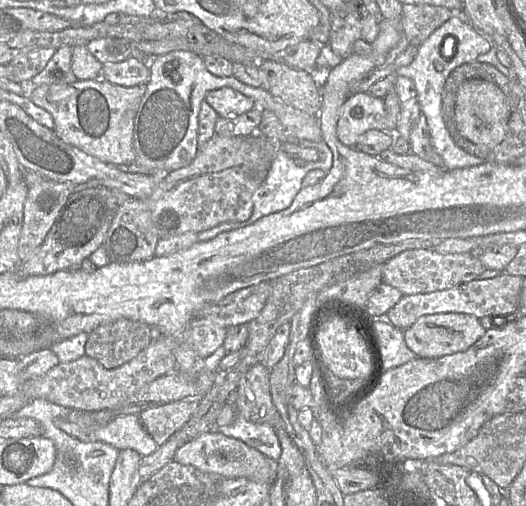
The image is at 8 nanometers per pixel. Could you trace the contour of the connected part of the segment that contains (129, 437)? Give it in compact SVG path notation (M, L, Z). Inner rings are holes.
M138 414L115 417L99 428L85 428L67 418L55 419L55 425L72 437L84 442L103 442L118 450L133 449L142 457L154 453L158 445L142 424Z

